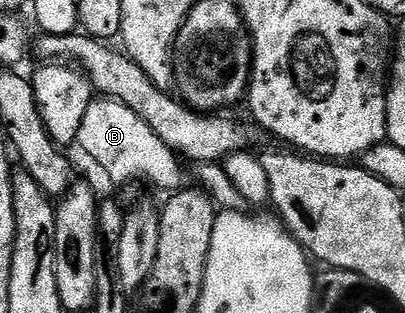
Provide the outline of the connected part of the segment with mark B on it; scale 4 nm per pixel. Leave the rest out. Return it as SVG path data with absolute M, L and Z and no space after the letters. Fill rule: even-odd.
M97 97L88 106L76 141L105 172L114 184L126 184L144 178L168 194L183 189L184 170L177 153L134 110L119 100Z

